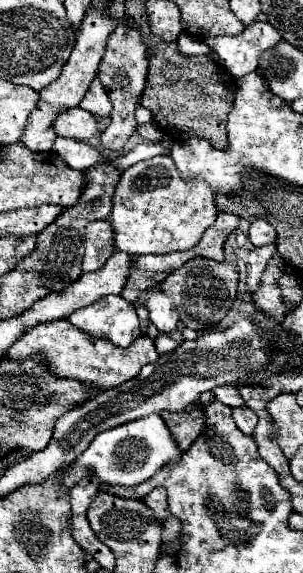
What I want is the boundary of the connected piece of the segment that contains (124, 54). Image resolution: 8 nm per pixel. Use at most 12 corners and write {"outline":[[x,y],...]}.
{"outline":[[125,20],[107,40],[99,80],[113,104],[103,146],[137,130],[147,46]]}

